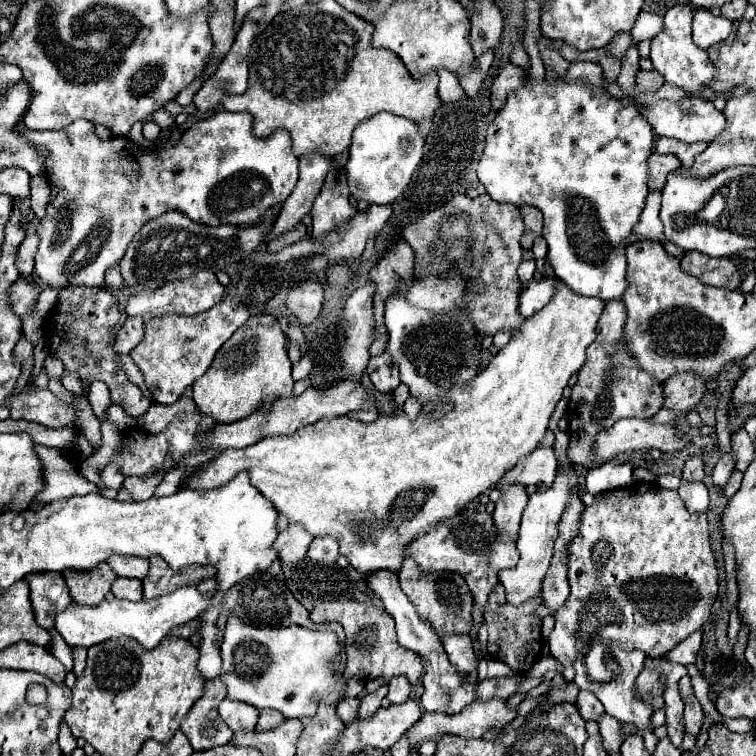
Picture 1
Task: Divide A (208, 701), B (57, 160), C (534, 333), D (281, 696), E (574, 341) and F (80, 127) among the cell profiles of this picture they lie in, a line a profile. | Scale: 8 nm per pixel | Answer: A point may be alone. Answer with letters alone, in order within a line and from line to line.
A
B F
C E
D

